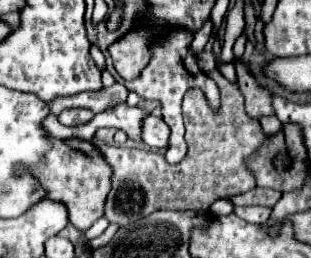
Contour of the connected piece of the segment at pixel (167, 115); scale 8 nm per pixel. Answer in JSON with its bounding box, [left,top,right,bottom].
[107,29,221,163]

